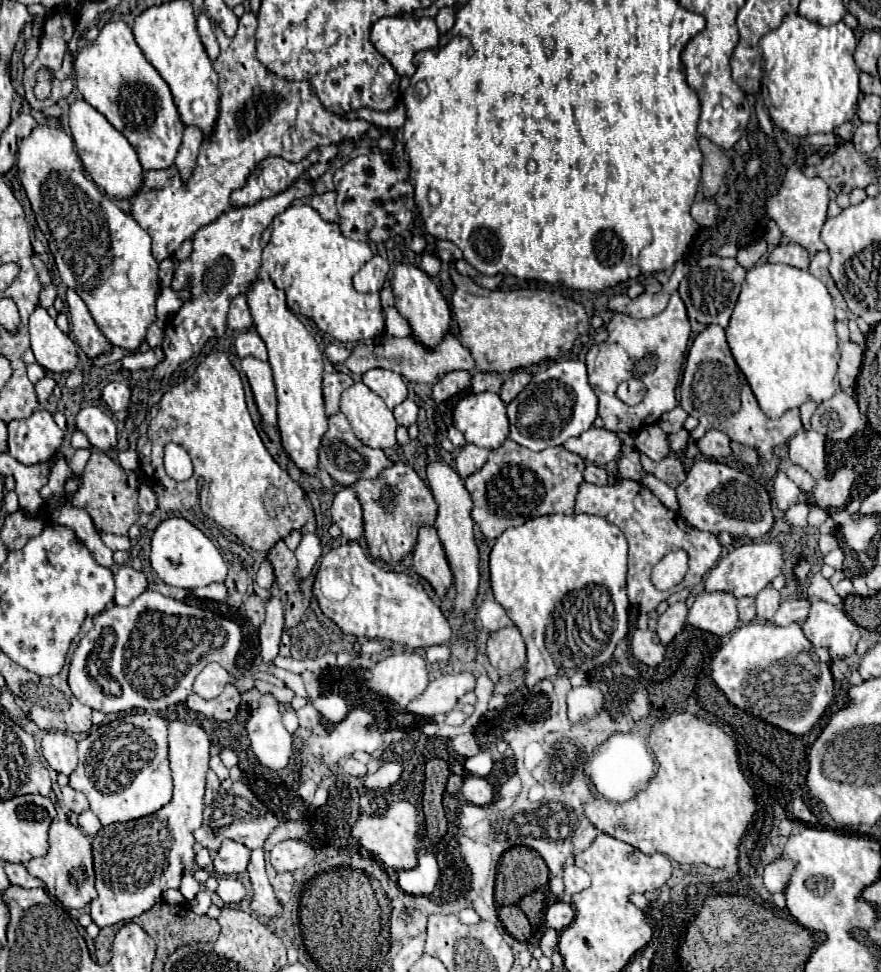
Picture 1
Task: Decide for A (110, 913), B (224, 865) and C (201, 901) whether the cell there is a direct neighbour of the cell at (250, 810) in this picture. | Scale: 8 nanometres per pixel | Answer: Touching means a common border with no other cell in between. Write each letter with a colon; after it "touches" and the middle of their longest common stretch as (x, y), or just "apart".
A: touches (199, 826)
B: touches (233, 840)
C: apart

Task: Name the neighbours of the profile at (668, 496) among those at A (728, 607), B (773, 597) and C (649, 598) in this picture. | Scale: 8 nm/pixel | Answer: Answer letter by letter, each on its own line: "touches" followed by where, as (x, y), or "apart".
A: apart
B: apart
C: touches (658, 497)

